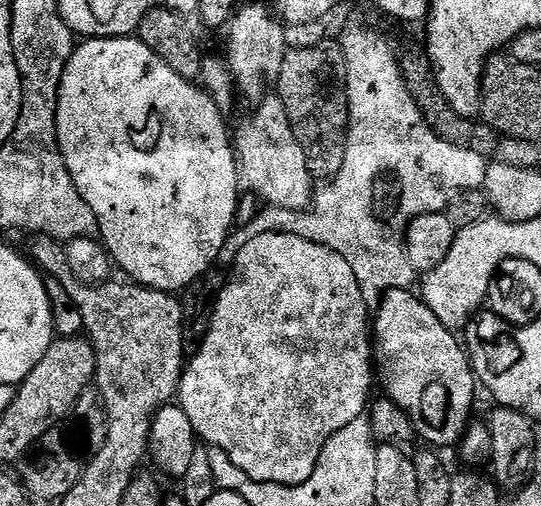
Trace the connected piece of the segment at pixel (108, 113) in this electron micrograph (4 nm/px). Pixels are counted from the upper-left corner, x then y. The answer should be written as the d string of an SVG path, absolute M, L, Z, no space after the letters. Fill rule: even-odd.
M136 36L131 37L94 37L85 39L74 48L71 59L63 71L57 96L57 145L61 148L67 171L87 207L97 220L100 240L103 242L114 266L122 269L130 282L145 285L149 289L158 289L164 293L176 294L184 291L192 281L201 280L201 276L214 268L220 258L221 248L234 228L233 220L239 217L237 202L239 198L239 170L237 155L231 140L231 129L225 126L226 114L212 101L200 84L183 79L151 47L144 45Z

